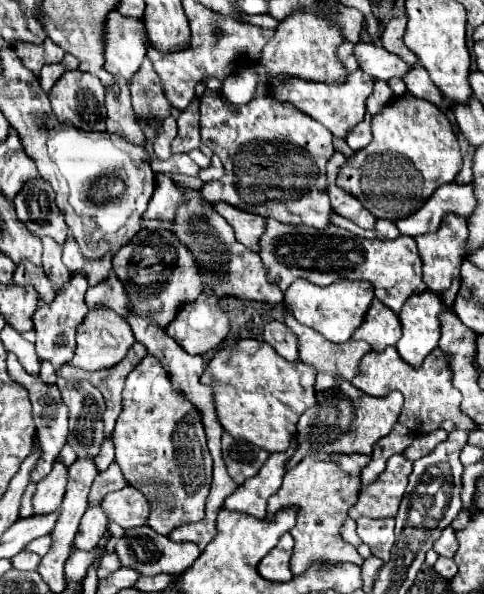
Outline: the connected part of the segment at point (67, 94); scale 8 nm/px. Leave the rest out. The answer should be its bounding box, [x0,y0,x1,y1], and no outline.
[48,71,106,131]

